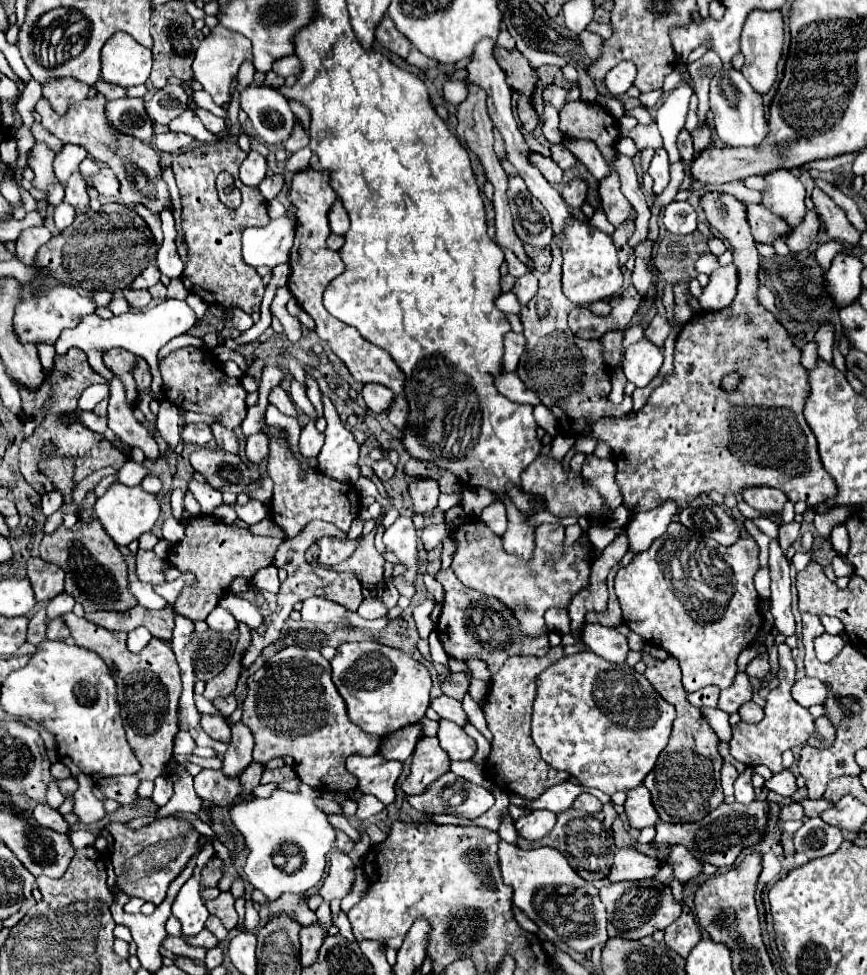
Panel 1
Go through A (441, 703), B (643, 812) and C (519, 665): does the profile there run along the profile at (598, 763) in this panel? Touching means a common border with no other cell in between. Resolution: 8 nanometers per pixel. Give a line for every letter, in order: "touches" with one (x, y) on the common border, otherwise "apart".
A: apart
B: touches (634, 787)
C: touches (531, 724)

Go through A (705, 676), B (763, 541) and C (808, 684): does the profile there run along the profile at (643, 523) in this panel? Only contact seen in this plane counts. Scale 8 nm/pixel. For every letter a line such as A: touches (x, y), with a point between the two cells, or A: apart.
A: touches (656, 538)
B: apart
C: apart

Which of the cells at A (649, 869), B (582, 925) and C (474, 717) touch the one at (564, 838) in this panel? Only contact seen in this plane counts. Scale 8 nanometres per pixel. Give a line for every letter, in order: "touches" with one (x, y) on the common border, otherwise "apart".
A: touches (612, 863)
B: touches (560, 853)
C: apart

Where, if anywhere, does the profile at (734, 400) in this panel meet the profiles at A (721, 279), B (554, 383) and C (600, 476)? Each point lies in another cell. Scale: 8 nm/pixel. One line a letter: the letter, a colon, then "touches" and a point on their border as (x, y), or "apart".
A: touches (734, 296)
B: touches (606, 416)
C: touches (615, 480)

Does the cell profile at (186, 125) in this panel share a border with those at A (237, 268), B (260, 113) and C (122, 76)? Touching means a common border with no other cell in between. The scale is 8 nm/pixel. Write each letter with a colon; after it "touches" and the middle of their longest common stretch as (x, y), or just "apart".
A: touches (213, 143)
B: apart
C: apart

